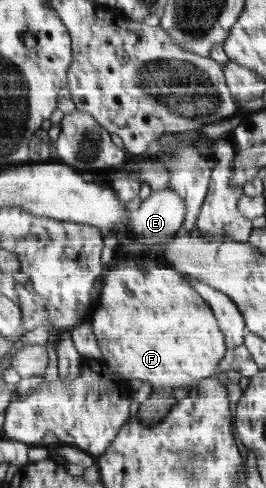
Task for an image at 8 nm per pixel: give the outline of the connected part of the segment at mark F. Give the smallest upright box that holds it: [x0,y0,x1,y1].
[89,259,227,391]

